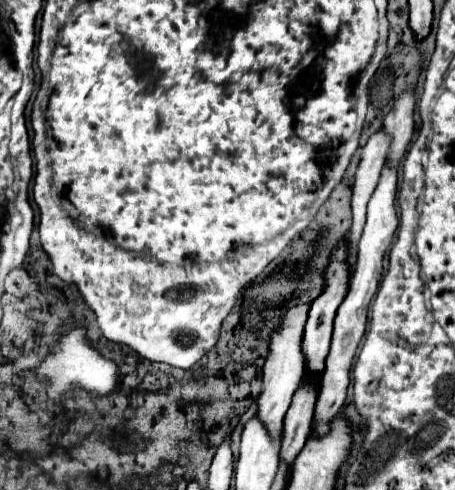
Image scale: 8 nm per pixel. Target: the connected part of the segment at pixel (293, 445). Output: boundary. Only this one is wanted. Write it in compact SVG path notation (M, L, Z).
M302 380L300 388L292 396L292 404L284 418L284 432L282 432L284 440L280 450L280 458L286 460L288 466L292 466L296 454L302 450L310 434L312 412L314 412L318 394L320 394L320 384L316 384L316 388L304 388L304 380Z

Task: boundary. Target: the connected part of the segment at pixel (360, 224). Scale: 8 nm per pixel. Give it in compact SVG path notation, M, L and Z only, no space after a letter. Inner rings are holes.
M378 128L366 142L366 146L360 150L360 164L354 176L354 188L352 188L352 214L354 222L348 232L350 238L350 274L354 272L356 264L356 252L358 252L358 240L366 222L366 204L378 184L380 170L384 166L384 156L388 154L388 136L384 136L384 128Z

